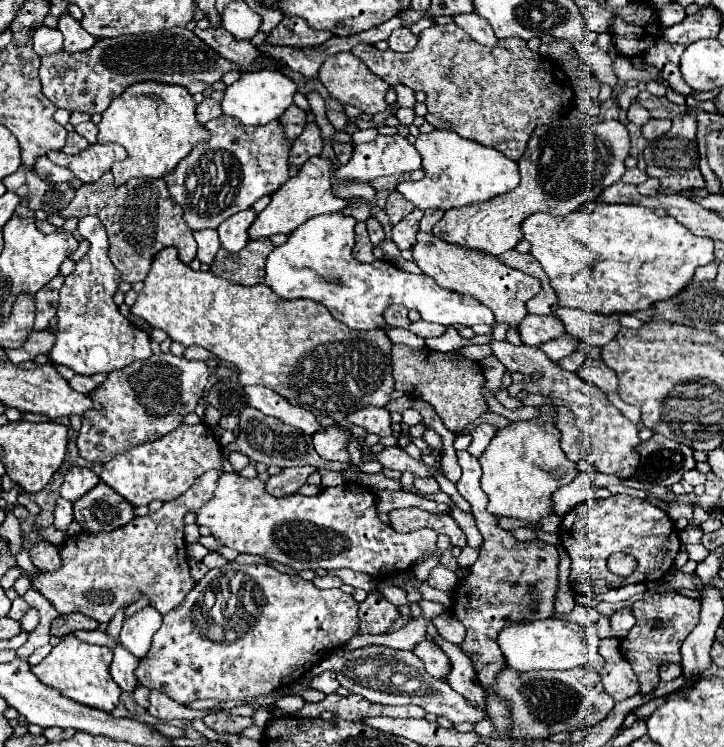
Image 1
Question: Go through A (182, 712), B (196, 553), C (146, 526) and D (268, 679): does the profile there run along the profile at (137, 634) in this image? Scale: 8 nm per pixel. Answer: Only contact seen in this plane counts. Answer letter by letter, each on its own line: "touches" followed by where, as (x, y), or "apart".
A: apart
B: apart
C: touches (155, 609)
D: touches (152, 639)

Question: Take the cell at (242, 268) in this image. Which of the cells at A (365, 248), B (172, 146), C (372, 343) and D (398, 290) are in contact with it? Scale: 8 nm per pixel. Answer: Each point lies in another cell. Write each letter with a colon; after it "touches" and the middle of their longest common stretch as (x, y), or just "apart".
A: apart
B: apart
C: touches (234, 282)
D: touches (264, 265)

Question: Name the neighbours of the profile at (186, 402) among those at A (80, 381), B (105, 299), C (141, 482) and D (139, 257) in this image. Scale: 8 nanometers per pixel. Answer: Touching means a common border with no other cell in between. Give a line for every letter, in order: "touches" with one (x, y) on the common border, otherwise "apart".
A: touches (99, 386)
B: touches (129, 364)
C: touches (143, 442)
D: apart

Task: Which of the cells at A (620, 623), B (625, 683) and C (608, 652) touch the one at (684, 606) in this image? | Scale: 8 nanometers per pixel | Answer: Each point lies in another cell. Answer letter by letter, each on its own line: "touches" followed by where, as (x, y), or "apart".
A: touches (634, 619)
B: touches (633, 672)
C: touches (621, 648)

